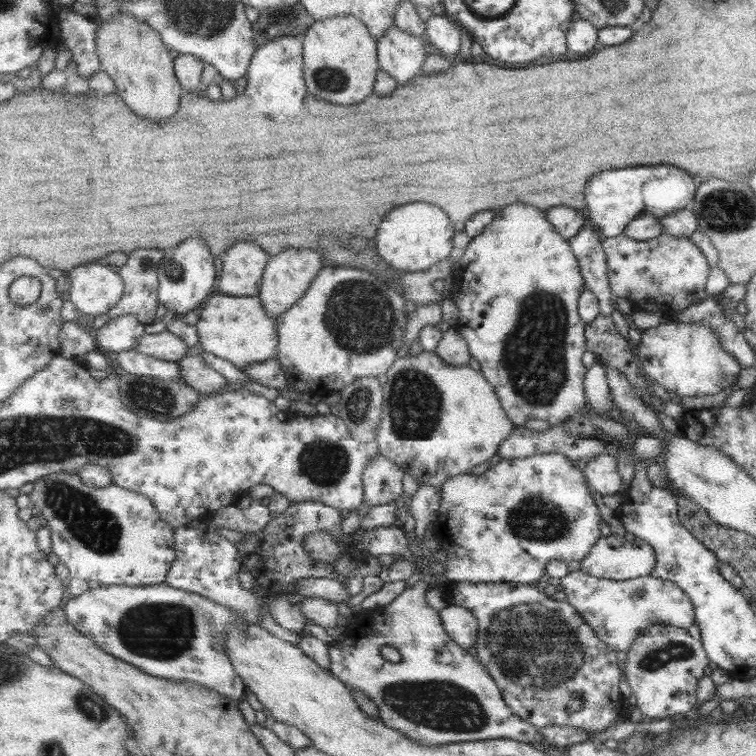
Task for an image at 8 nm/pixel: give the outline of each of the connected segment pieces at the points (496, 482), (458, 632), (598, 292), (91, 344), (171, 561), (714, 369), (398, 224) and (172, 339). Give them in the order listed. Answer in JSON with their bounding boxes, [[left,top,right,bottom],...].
[[432,453,602,584],[441,604,481,650],[568,224,616,315],[61,321,99,359],[30,472,178,587],[638,319,742,396],[376,204,456,272],[136,330,190,361]]

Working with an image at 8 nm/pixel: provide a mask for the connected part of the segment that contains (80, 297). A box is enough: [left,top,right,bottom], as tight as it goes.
[67,263,126,314]

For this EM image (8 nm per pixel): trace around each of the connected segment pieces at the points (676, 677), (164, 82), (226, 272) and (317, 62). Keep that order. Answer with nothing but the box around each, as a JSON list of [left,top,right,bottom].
[[621,624,710,720],[98,15,186,122],[218,242,271,297],[304,16,379,104]]

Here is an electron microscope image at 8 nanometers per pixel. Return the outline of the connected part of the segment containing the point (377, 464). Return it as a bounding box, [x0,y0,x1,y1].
[364,454,407,509]

